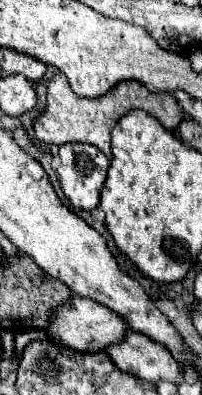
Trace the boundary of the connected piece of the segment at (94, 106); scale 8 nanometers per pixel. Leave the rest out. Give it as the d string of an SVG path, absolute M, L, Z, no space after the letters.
M55 72L55 76L47 84L47 106L41 112L41 116L33 122L35 138L45 144L57 144L57 146L67 144L67 142L91 142L101 152L105 152L108 159L111 159L111 128L117 124L117 120L123 114L127 114L133 108L145 110L147 114L157 118L167 130L177 128L183 118L183 110L179 108L177 100L171 94L163 94L163 92L153 94L141 82L125 80L99 98L79 98L71 90L63 72Z

